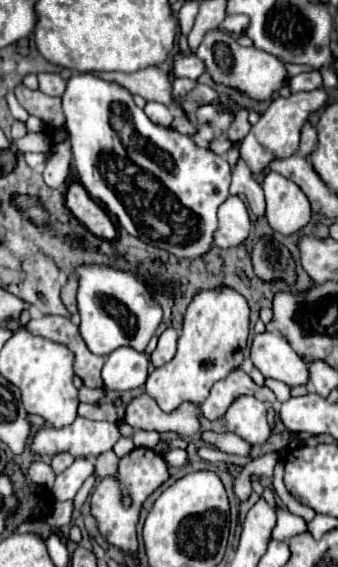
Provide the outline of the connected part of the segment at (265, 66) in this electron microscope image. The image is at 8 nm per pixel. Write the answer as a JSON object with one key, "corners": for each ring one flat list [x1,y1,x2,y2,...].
{"corners":[[218,29,210,31,204,37,202,45,196,51,196,57,204,61,206,71,210,73,214,83,220,83,224,87,232,87,232,89,236,89,260,103,270,101,272,95,288,81,286,65,280,59,276,59,274,55,268,55,266,51,260,51,256,47,242,47]]}

